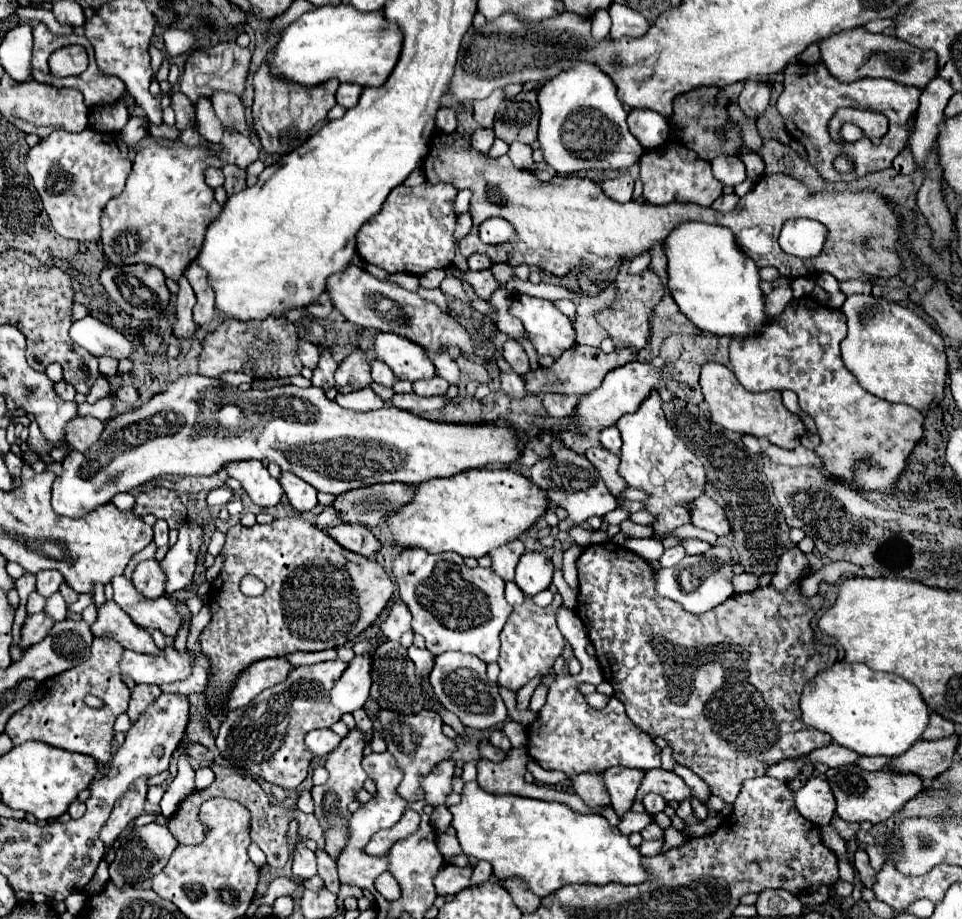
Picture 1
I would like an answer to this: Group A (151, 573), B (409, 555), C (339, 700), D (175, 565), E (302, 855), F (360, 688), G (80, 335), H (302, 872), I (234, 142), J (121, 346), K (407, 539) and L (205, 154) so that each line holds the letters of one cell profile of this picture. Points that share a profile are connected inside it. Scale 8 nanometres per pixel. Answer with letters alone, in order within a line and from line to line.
A
B
C F
D
E H
G J
I L
K

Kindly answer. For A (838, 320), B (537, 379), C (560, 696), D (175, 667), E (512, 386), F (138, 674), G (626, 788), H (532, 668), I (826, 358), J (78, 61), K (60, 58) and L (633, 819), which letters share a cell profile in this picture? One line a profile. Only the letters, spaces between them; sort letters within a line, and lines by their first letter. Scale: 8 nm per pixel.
A I
B
C
D F
E
G
H
J K
L

